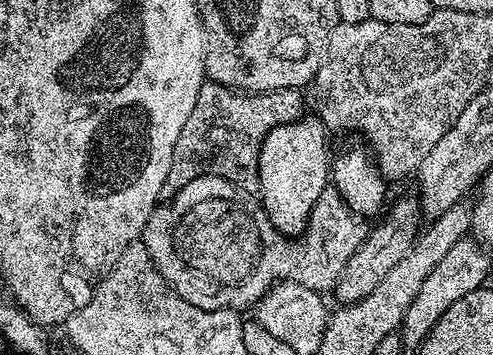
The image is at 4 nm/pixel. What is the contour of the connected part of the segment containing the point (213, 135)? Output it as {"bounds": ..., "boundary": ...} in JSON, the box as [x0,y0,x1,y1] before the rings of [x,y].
{"bounds":[160,80,303,202],"boundary":[[[205,80],[200,87],[200,95],[196,95],[196,107],[192,107],[192,115],[188,115],[188,123],[180,127],[180,139],[176,139],[176,147],[172,151],[172,167],[168,167],[168,179],[164,179],[164,187],[160,187],[160,198],[163,202],[173,201],[174,197],[192,179],[197,177],[219,177],[232,183],[243,193],[258,193],[260,175],[258,160],[260,147],[268,135],[276,127],[284,123],[292,123],[303,116],[302,89],[277,89],[267,93],[243,93],[230,89],[212,80]]]}

